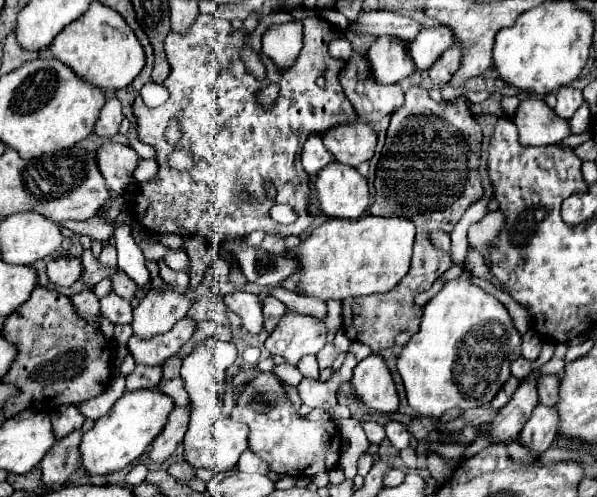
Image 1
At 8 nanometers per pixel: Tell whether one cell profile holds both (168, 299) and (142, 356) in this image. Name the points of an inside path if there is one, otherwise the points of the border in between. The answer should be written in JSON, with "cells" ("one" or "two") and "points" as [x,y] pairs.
{"cells":"two","points":[[133,336],[138,339],[156,338],[158,335],[168,333],[177,322],[186,318]]}

